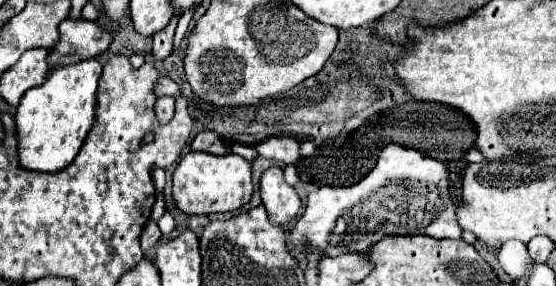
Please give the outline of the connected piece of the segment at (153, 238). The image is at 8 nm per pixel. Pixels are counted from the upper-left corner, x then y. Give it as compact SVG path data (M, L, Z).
M149 221L149 225L145 227L145 233L141 235L141 247L143 247L143 251L147 253L151 247L155 247L159 243L159 239L161 239L161 231L159 231L157 223Z

